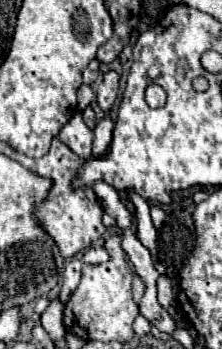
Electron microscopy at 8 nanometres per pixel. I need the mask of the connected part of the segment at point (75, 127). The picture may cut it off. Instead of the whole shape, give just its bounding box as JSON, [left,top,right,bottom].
[58,111,92,161]

